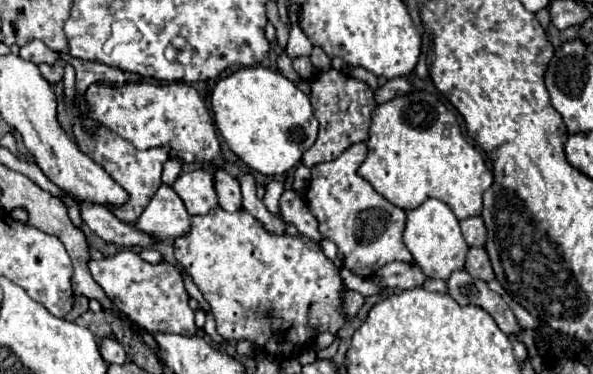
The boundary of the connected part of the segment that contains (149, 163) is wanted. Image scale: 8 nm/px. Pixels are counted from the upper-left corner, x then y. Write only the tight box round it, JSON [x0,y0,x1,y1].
[75,115,169,221]

